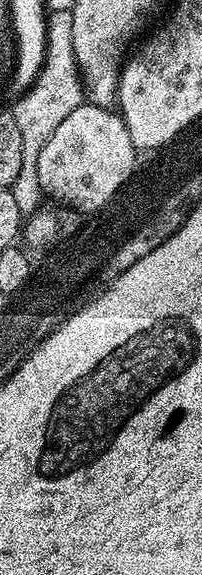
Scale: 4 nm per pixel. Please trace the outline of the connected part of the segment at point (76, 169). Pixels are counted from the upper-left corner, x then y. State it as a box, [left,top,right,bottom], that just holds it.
[38,102,138,212]

